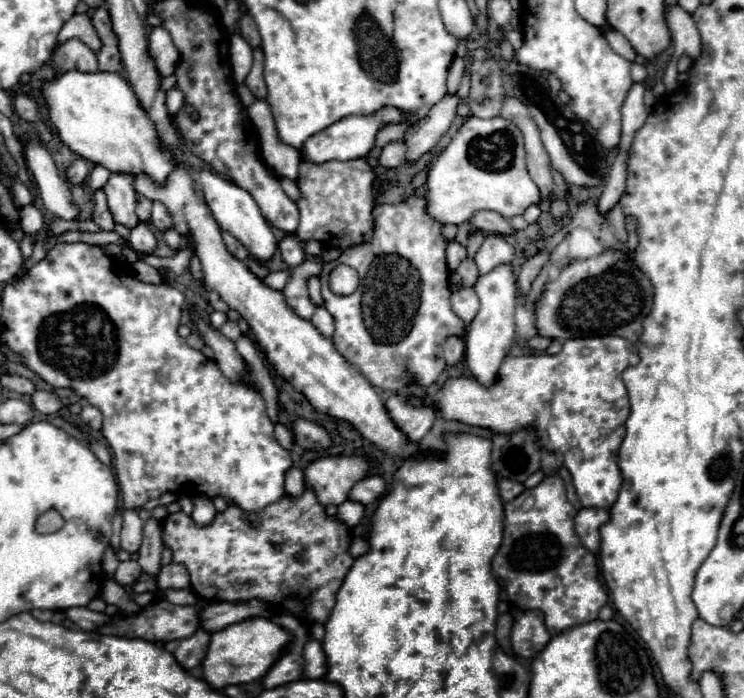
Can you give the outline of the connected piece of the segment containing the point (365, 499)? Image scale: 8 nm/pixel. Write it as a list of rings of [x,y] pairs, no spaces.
[[[367,476],[367,480],[359,480],[359,484],[355,484],[355,488],[351,488],[349,492],[349,500],[359,502],[359,504],[373,504],[375,500],[379,500],[385,494],[387,486],[385,480],[381,476]]]

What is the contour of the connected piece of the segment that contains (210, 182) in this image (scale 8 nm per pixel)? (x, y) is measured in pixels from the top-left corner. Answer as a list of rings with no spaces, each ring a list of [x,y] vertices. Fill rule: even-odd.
[[[199,170],[197,182],[201,184],[205,204],[207,204],[209,212],[211,212],[211,216],[217,220],[219,228],[231,232],[247,248],[247,252],[255,260],[259,260],[259,262],[271,260],[273,254],[275,254],[277,242],[275,242],[275,236],[271,232],[271,226],[267,224],[267,220],[259,212],[259,206],[255,204],[253,196],[247,190],[243,190],[239,186],[233,186],[233,182],[227,180],[225,176],[221,176],[217,172],[211,172],[211,170]]]

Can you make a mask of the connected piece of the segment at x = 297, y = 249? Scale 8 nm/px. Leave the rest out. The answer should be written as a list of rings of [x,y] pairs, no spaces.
[[[285,236],[281,242],[279,242],[279,250],[281,250],[281,256],[283,260],[295,268],[299,266],[301,262],[305,262],[305,250],[303,250],[303,244],[299,240],[295,240],[293,236]]]

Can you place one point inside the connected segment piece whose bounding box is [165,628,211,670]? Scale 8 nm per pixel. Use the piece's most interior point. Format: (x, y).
(189, 653)

